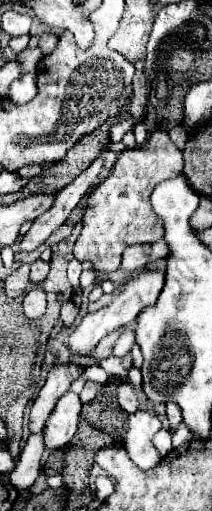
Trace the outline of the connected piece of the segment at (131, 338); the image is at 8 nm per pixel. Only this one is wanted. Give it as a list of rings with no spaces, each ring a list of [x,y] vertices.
[[[125,330],[125,332],[123,332],[123,336],[121,336],[121,338],[117,340],[117,344],[115,344],[113,356],[123,358],[125,354],[129,354],[129,352],[131,352],[133,344],[135,344],[135,330]]]

